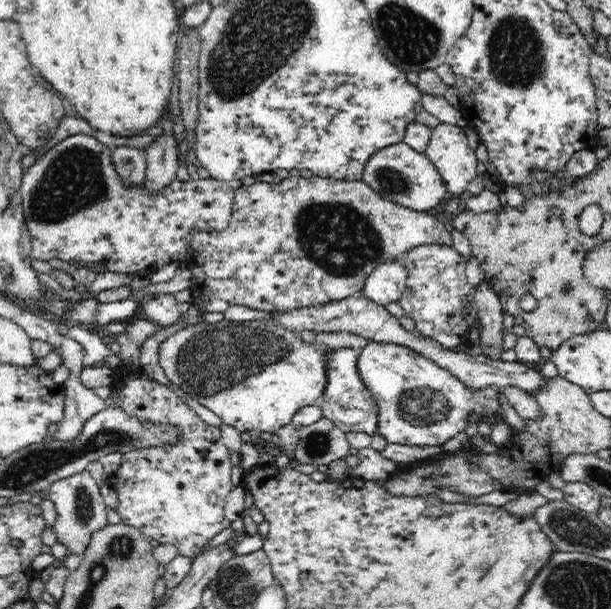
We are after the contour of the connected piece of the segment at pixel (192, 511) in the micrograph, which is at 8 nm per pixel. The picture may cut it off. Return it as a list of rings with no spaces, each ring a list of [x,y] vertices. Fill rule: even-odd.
[[[139,365],[139,366],[138,366],[138,367],[136,367],[136,369],[140,369],[140,372],[138,372],[138,378],[136,378],[136,380],[134,380],[134,378],[130,378],[130,380],[126,380],[126,384],[122,384],[122,388],[119,388],[119,387],[115,387],[115,392],[116,392],[116,394],[117,394],[117,396],[116,396],[116,398],[113,398],[113,406],[116,406],[116,407],[120,407],[120,409],[122,409],[122,410],[124,410],[124,413],[126,413],[126,414],[127,414],[127,415],[128,415],[128,416],[130,416],[130,417],[132,417],[132,418],[134,418],[134,417],[136,417],[136,419],[140,419],[140,421],[142,421],[142,423],[152,423],[152,425],[172,425],[172,426],[176,426],[176,429],[180,429],[180,436],[178,436],[178,438],[176,438],[176,442],[166,442],[166,444],[162,444],[162,445],[157,445],[157,446],[144,446],[144,448],[134,448],[134,450],[128,450],[128,452],[124,452],[124,454],[122,454],[122,456],[121,456],[121,462],[120,462],[120,465],[119,465],[119,468],[118,468],[118,470],[117,470],[117,472],[116,472],[116,473],[115,473],[115,475],[110,475],[110,476],[107,476],[107,480],[106,480],[106,483],[107,483],[107,484],[108,484],[108,485],[110,485],[110,486],[111,486],[111,487],[114,487],[114,490],[115,490],[115,491],[116,491],[116,497],[118,497],[118,506],[117,506],[117,508],[116,508],[116,509],[117,509],[117,512],[118,512],[118,514],[119,514],[119,515],[120,515],[120,518],[121,518],[121,523],[122,523],[122,524],[125,524],[125,525],[126,525],[126,526],[133,526],[133,527],[134,527],[134,528],[136,528],[136,529],[138,529],[138,530],[139,530],[139,531],[140,531],[140,532],[141,532],[141,533],[142,533],[142,534],[143,534],[143,535],[144,535],[144,536],[145,536],[145,537],[146,537],[146,538],[147,538],[147,539],[148,539],[148,540],[150,540],[150,541],[153,541],[153,542],[154,542],[154,543],[155,543],[155,544],[166,544],[166,543],[168,543],[168,544],[174,544],[174,546],[176,546],[176,548],[178,548],[178,553],[180,553],[180,555],[182,555],[182,556],[188,556],[188,557],[190,557],[190,559],[194,559],[194,558],[196,558],[196,556],[199,556],[199,555],[200,555],[200,552],[201,552],[201,553],[203,553],[203,552],[202,552],[202,550],[203,550],[203,551],[204,551],[204,550],[207,550],[207,549],[208,549],[208,548],[207,548],[207,547],[206,547],[206,545],[207,545],[207,544],[208,544],[208,542],[210,542],[210,540],[212,540],[212,538],[214,538],[214,536],[216,536],[216,534],[218,534],[218,532],[222,532],[222,530],[224,530],[224,528],[228,528],[228,527],[230,527],[230,524],[231,524],[231,522],[230,522],[230,521],[229,521],[229,520],[228,520],[228,519],[227,519],[227,518],[226,518],[226,517],[225,517],[225,510],[224,510],[224,507],[225,507],[225,502],[226,502],[226,496],[228,496],[228,493],[229,493],[229,492],[230,492],[230,491],[231,491],[231,490],[232,490],[232,489],[233,489],[233,488],[234,488],[234,487],[235,487],[235,486],[234,486],[234,485],[232,485],[232,480],[231,480],[231,479],[230,479],[230,478],[232,478],[232,476],[231,476],[231,475],[230,475],[230,474],[232,474],[232,471],[231,471],[231,470],[232,470],[232,469],[233,469],[233,468],[234,468],[234,467],[235,467],[235,466],[234,466],[234,464],[235,464],[235,463],[236,463],[236,461],[237,461],[237,458],[236,458],[236,454],[235,454],[235,453],[234,453],[234,452],[233,452],[233,451],[232,451],[232,450],[230,450],[230,449],[229,449],[229,448],[228,448],[228,447],[227,447],[227,446],[226,446],[226,445],[225,445],[225,444],[224,444],[224,443],[223,443],[223,438],[222,438],[222,437],[221,437],[221,434],[220,434],[220,429],[218,429],[218,427],[215,427],[215,426],[212,426],[212,425],[211,425],[211,424],[208,424],[208,423],[207,423],[207,422],[204,422],[204,421],[203,421],[203,420],[202,420],[202,419],[201,419],[201,418],[200,418],[200,417],[199,417],[199,416],[198,416],[198,415],[197,415],[197,414],[196,414],[196,411],[195,411],[195,410],[194,410],[194,409],[193,409],[193,408],[192,408],[192,407],[191,407],[191,406],[190,406],[190,405],[189,405],[189,404],[188,404],[188,403],[187,403],[187,402],[186,402],[186,401],[185,401],[185,400],[184,400],[184,399],[183,399],[183,398],[182,398],[182,397],[181,397],[181,396],[178,396],[178,394],[176,394],[176,392],[174,392],[174,390],[172,390],[172,389],[171,389],[171,388],[170,388],[170,387],[169,387],[169,386],[166,386],[166,385],[165,385],[165,384],[162,384],[162,383],[161,383],[161,382],[158,382],[158,381],[157,381],[157,380],[154,380],[154,379],[153,379],[153,378],[148,378],[148,377],[147,377],[147,376],[144,376],[144,375],[143,375],[143,372],[141,372],[141,367],[140,367],[140,365]]]

